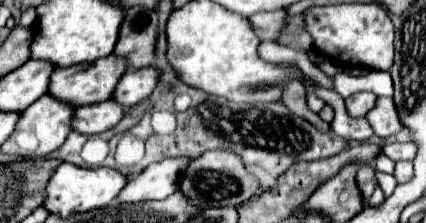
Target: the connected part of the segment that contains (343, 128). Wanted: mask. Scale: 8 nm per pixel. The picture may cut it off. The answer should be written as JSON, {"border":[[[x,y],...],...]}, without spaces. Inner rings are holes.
{"border":[[[313,85],[313,91],[315,91],[315,95],[325,99],[335,109],[335,119],[331,121],[331,129],[339,137],[343,137],[347,141],[367,141],[373,135],[373,129],[367,123],[367,119],[363,119],[363,117],[355,119],[355,117],[347,115],[343,97],[339,97],[339,93],[335,93],[333,89],[323,89],[323,87],[315,87],[315,85]]]}

